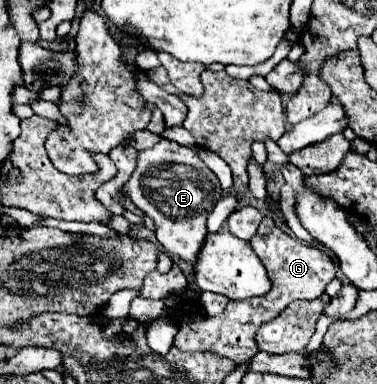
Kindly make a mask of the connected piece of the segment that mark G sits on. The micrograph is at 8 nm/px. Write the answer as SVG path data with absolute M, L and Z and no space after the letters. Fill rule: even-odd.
M271 215L263 217L249 245L261 259L263 267L267 269L267 275L271 279L271 291L267 291L265 299L229 301L225 311L217 317L207 315L203 309L179 309L179 313L175 315L179 327L179 333L175 335L175 345L181 351L211 351L219 357L235 361L237 365L249 361L251 355L259 351L255 335L263 323L275 319L295 299L317 299L319 295L323 295L327 283L335 279L335 265L331 257L325 251L317 249L315 245L297 241L285 231L281 231L273 223Z

